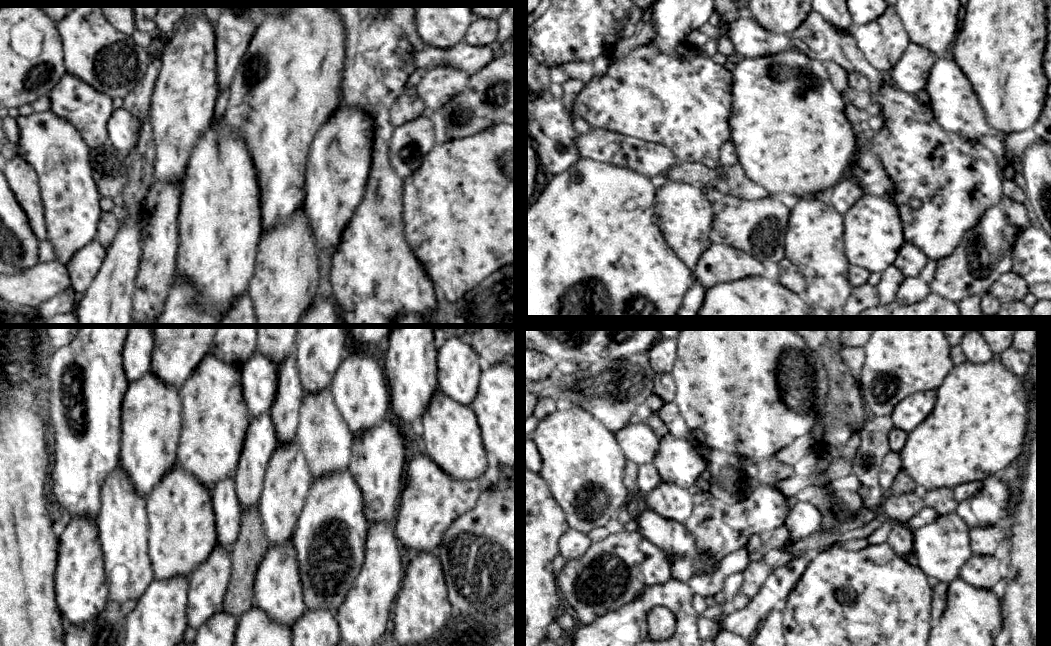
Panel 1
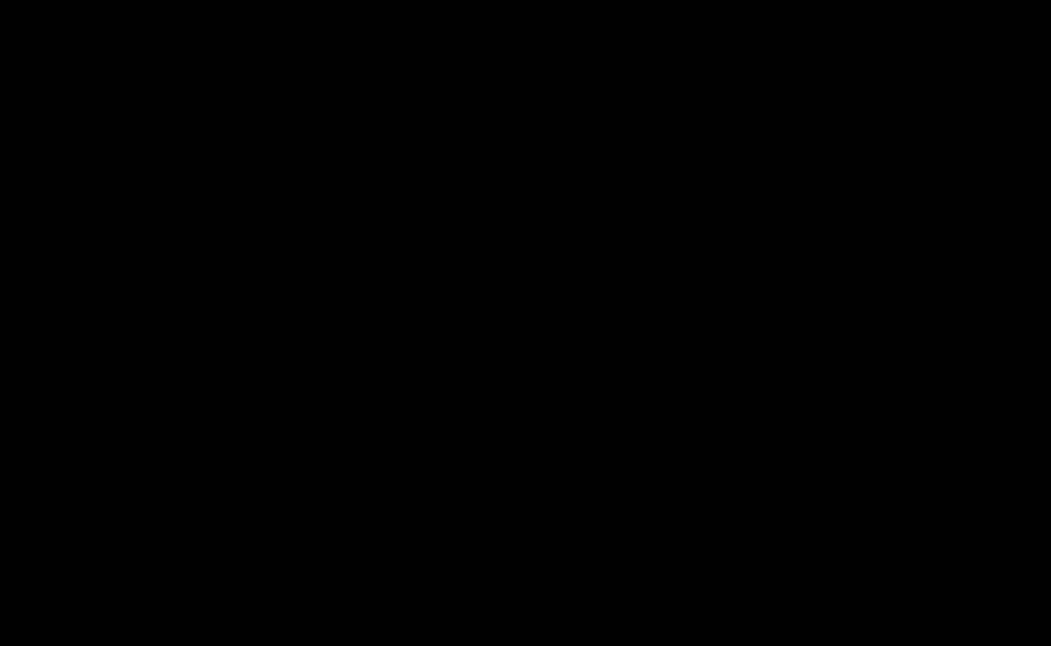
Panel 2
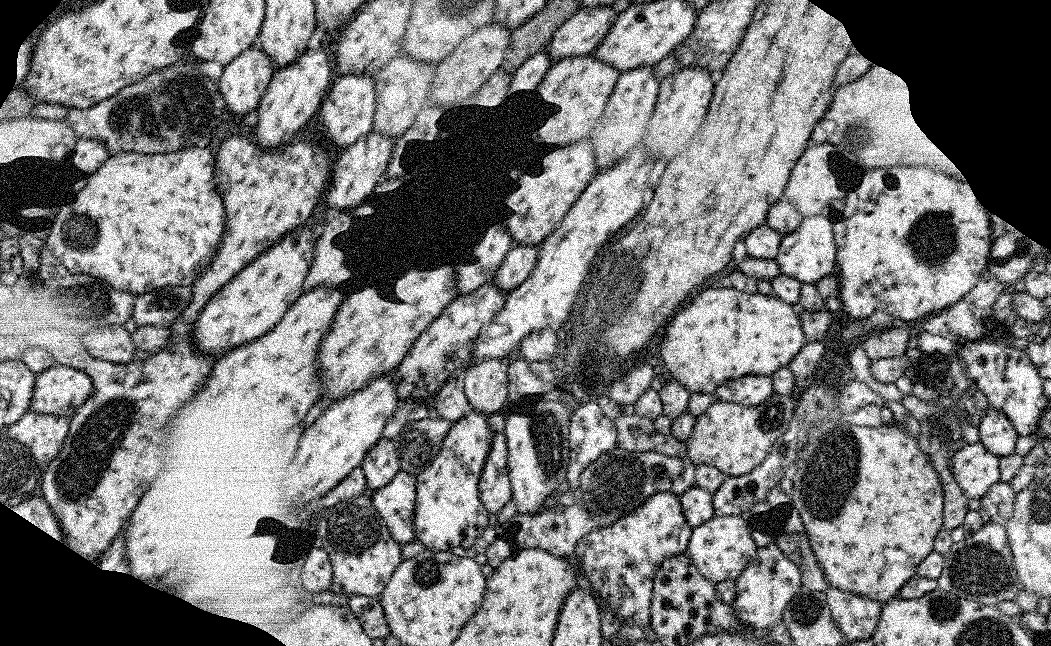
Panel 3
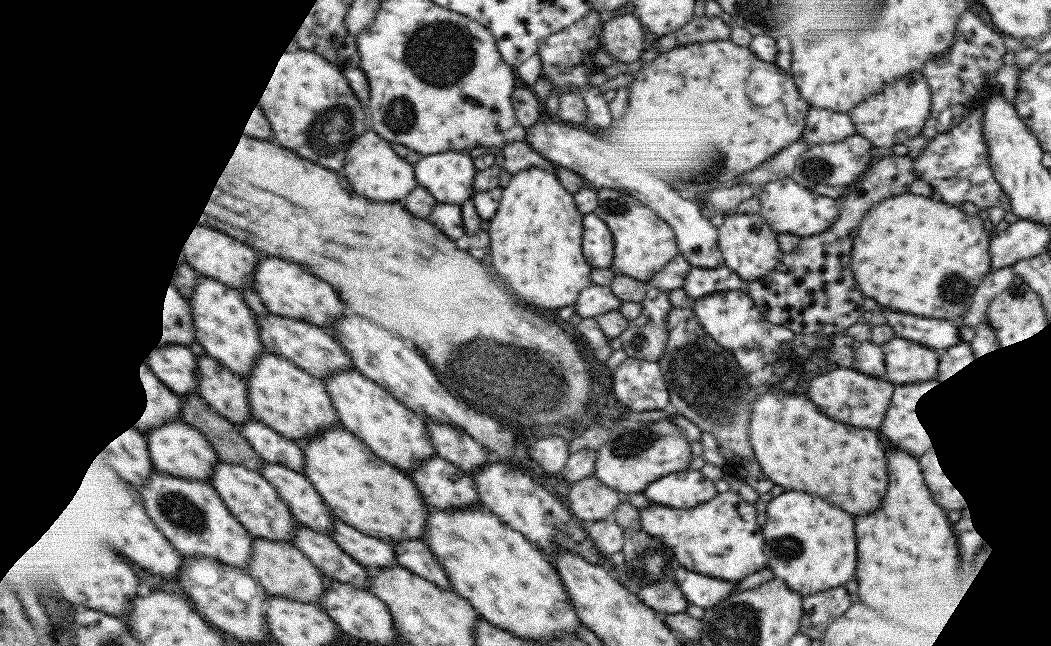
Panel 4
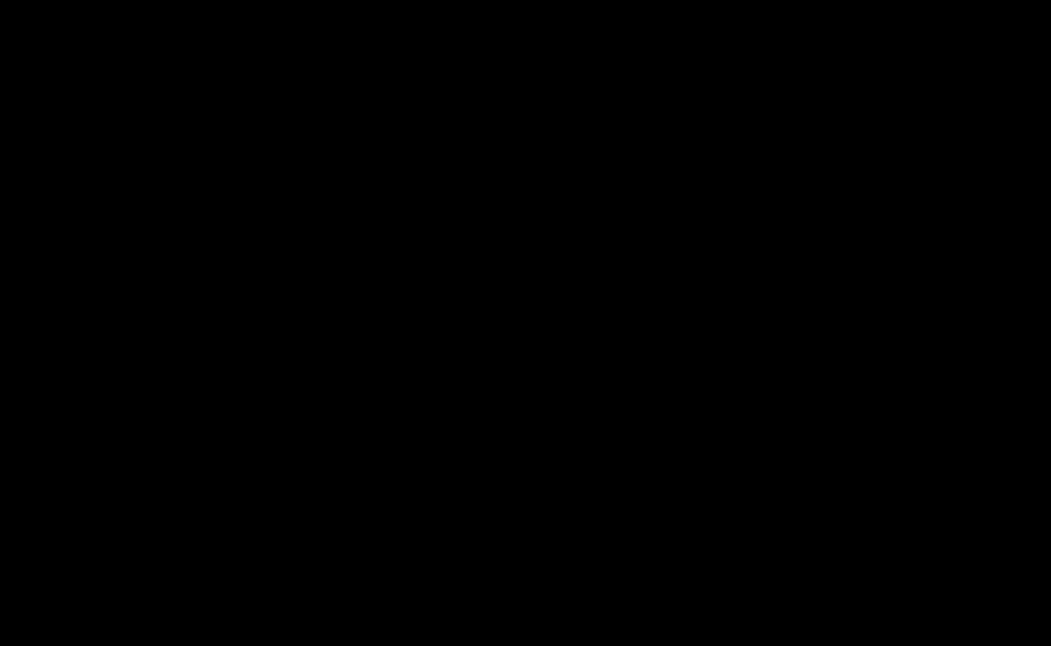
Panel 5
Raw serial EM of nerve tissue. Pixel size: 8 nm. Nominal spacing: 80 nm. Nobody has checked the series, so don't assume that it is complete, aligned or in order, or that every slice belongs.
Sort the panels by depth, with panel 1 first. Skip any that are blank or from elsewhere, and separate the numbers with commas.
1, 3, 4

